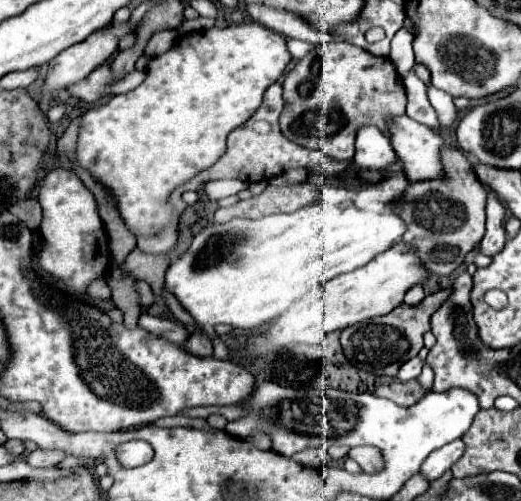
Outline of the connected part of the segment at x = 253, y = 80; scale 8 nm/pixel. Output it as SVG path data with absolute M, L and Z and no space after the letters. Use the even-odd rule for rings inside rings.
M257 22L187 34L179 38L169 52L151 60L147 78L139 88L117 94L105 104L97 104L83 112L75 152L77 162L113 190L119 212L133 234L155 234L171 222L173 210L167 202L169 194L181 182L187 182L197 172L213 166L217 158L223 156L227 134L253 116L263 100L263 92L277 82L289 62L291 54L287 50L287 40L279 32Z

